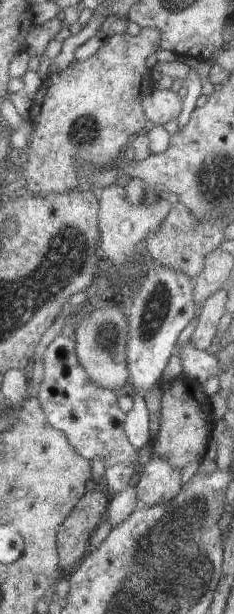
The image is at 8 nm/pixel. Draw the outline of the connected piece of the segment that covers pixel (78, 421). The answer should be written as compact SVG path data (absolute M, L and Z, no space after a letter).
M59 335L47 346L43 354L44 375L37 392L37 400L49 424L67 437L69 444L81 458L101 458L105 467L102 486L114 493L123 492L132 476L140 472L144 454L133 448L123 428L126 414L111 390L97 386L81 366L73 337Z

